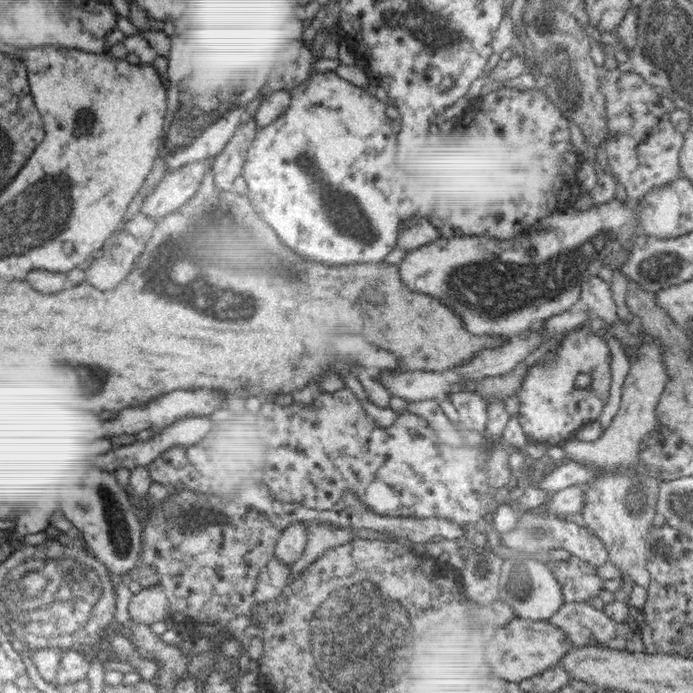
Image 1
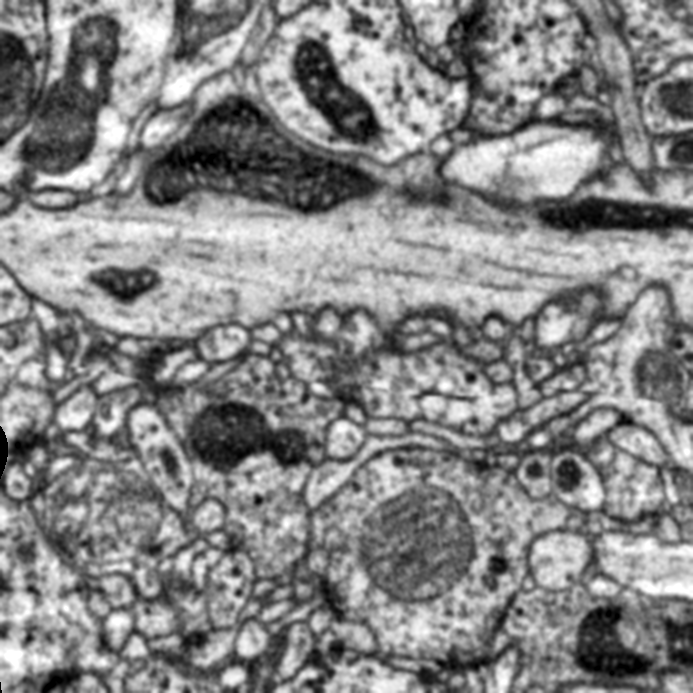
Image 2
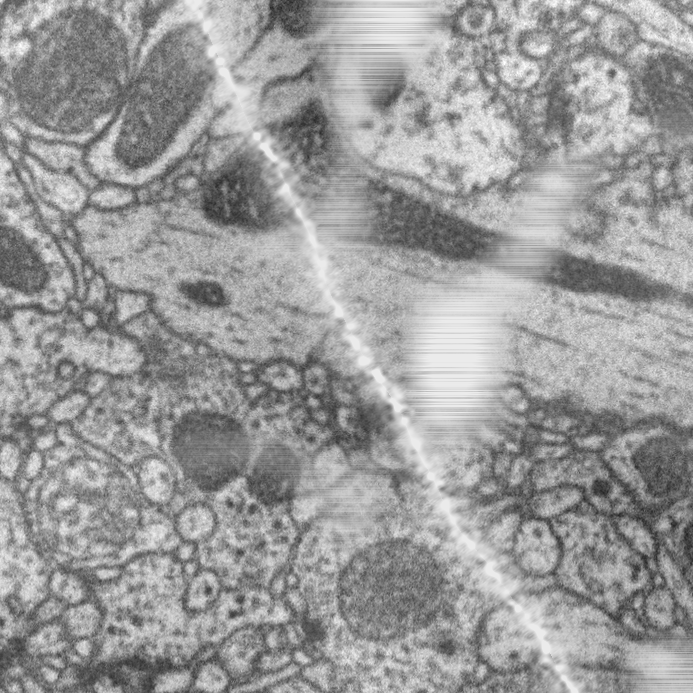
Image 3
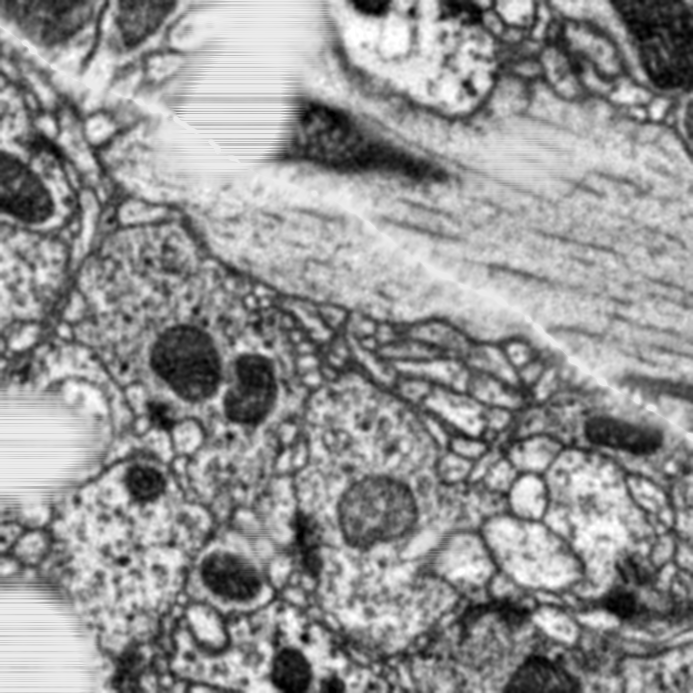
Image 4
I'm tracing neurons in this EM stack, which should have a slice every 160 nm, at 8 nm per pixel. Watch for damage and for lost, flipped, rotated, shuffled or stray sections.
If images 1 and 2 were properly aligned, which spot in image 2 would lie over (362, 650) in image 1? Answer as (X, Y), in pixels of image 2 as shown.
(418, 561)

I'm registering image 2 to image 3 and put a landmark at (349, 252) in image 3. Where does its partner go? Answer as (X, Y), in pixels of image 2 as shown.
(307, 225)

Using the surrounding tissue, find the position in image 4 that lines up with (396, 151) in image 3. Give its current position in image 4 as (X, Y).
(382, 85)

